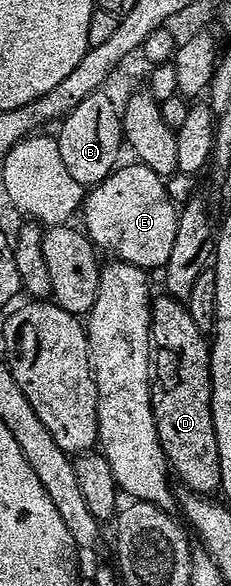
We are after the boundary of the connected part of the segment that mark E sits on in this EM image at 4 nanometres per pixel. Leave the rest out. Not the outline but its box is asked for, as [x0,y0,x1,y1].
[82,163,178,271]

